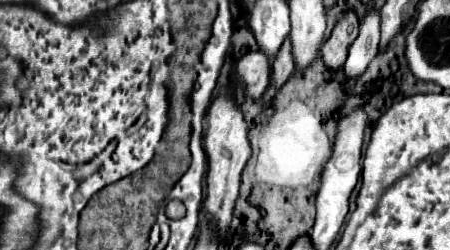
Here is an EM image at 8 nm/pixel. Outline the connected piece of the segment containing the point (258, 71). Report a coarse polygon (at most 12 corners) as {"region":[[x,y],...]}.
{"region":[[251,51],[235,65],[247,95],[259,99],[271,83],[271,59]]}

